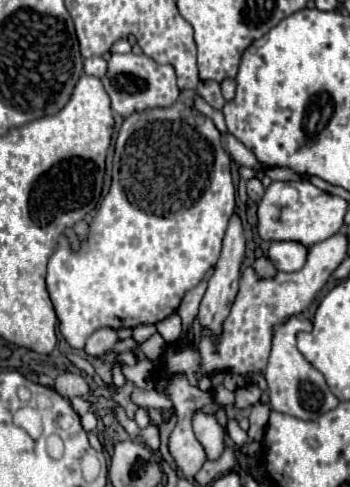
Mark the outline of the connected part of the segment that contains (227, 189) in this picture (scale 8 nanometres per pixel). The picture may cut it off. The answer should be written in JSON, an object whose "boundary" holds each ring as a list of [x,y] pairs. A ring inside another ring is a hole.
{"boundary":[[[177,103],[169,109],[151,109],[145,113],[133,113],[133,117],[127,117],[119,129],[117,135],[117,143],[115,143],[115,157],[113,157],[113,185],[111,185],[111,193],[101,201],[99,213],[95,215],[93,223],[89,225],[89,237],[85,243],[81,243],[81,249],[77,253],[73,253],[69,249],[69,241],[65,235],[61,235],[59,239],[59,247],[53,253],[53,257],[49,259],[49,267],[47,267],[47,289],[51,295],[51,301],[55,305],[57,311],[57,319],[59,319],[59,329],[63,333],[63,337],[67,339],[67,343],[75,349],[83,349],[87,337],[101,329],[101,327],[113,327],[113,329],[121,329],[121,327],[137,327],[143,323],[157,323],[165,317],[169,317],[171,313],[177,311],[183,295],[193,289],[205,275],[205,271],[217,263],[219,255],[221,255],[221,243],[229,225],[229,219],[235,211],[235,185],[233,185],[233,177],[231,177],[231,157],[227,155],[227,151],[221,145],[221,133],[217,131],[217,127],[213,125],[213,121],[199,113],[193,107],[187,107],[183,103]]]}

